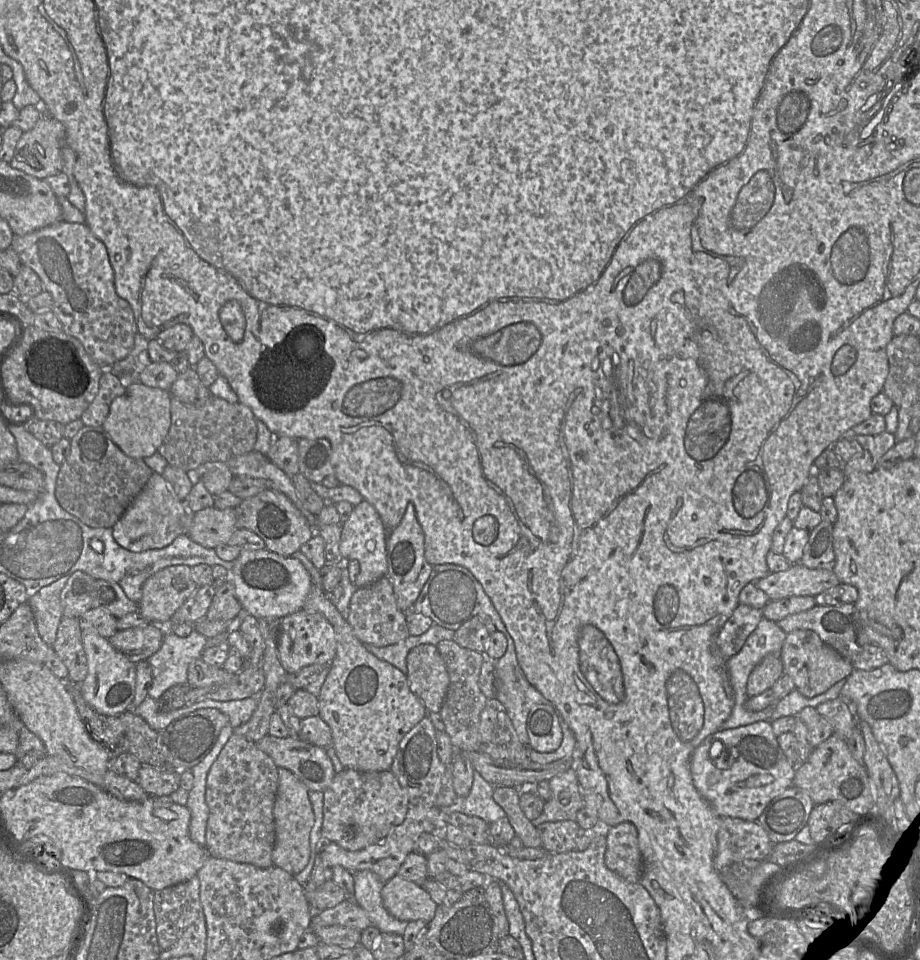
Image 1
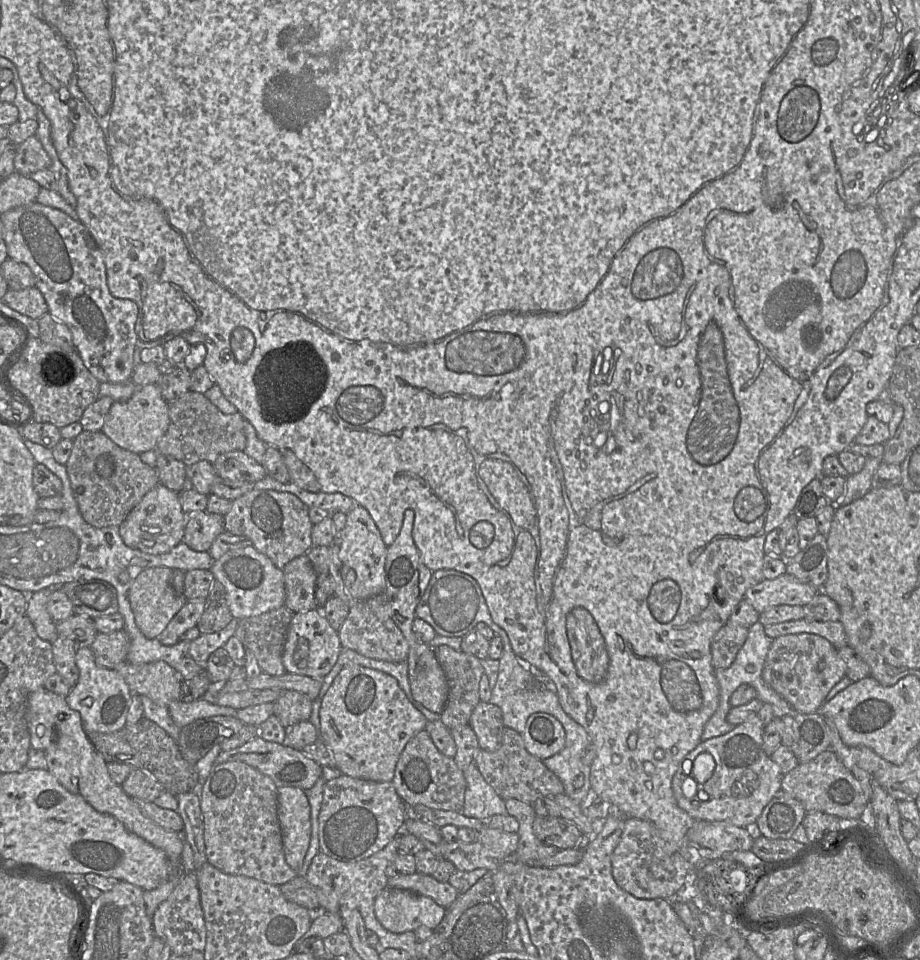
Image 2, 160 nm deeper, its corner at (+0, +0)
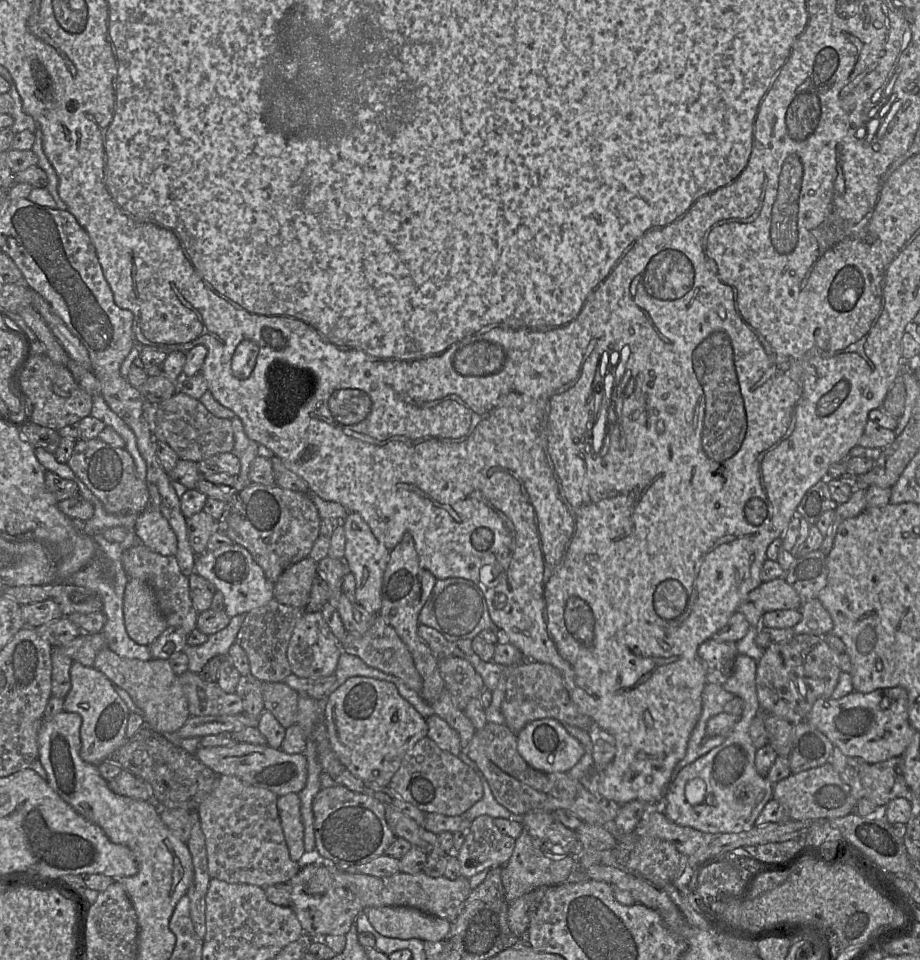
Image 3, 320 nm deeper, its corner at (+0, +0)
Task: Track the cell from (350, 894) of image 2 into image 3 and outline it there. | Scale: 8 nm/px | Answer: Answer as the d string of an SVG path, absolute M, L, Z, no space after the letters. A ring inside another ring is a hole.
M309 863L301 867L300 871L288 882L291 884L291 908L300 921L303 933L311 936L312 941L323 939L327 935L346 935L350 930L355 918L364 911L364 907L358 898L349 890L338 887L330 888L324 894L308 894L305 887L310 878L315 874L317 868L324 863Z

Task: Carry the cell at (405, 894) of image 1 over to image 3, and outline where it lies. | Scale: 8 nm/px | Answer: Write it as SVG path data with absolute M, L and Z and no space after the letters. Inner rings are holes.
M380 906L364 909L371 925L381 935L398 939L444 941L451 922L407 906Z

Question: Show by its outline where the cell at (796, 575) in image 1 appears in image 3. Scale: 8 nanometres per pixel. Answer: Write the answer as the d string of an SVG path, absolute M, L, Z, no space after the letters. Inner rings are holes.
M776 578L762 582L750 591L740 603L737 611L741 612L750 626L760 627L763 614L773 610L800 609L802 599L785 578Z

